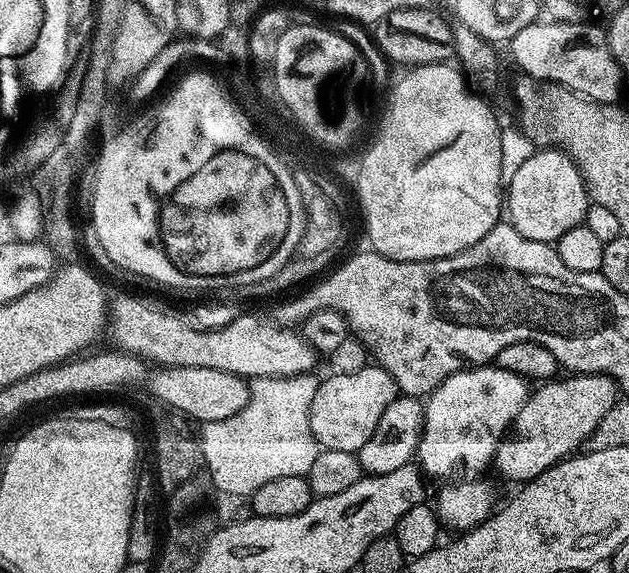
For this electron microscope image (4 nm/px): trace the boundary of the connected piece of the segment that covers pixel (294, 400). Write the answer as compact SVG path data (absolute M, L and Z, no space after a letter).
M314 374L294 375L289 379L256 379L249 383L249 400L245 409L225 421L213 421L202 424L202 449L211 460L212 471L219 486L225 487L236 497L250 497L261 485L273 481L277 477L306 476L307 471L317 461L320 446L313 437L313 429L309 425L309 409L313 405L313 393L317 393L320 380Z

